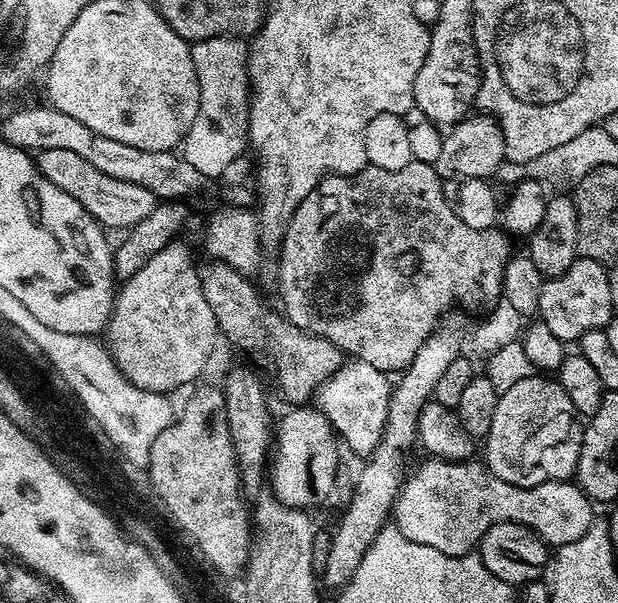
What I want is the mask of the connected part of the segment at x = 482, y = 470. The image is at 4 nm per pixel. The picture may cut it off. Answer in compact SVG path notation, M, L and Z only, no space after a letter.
M427 459L427 462L404 480L396 498L393 510L393 524L407 539L421 543L425 547L433 547L450 557L468 556L478 546L479 541L494 524L517 523L531 529L548 547L558 547L565 543L573 543L589 531L593 524L591 508L593 502L578 484L571 481L550 481L541 483L532 489L517 487L513 483L505 483L505 479L497 479L486 464L469 461L440 461Z

